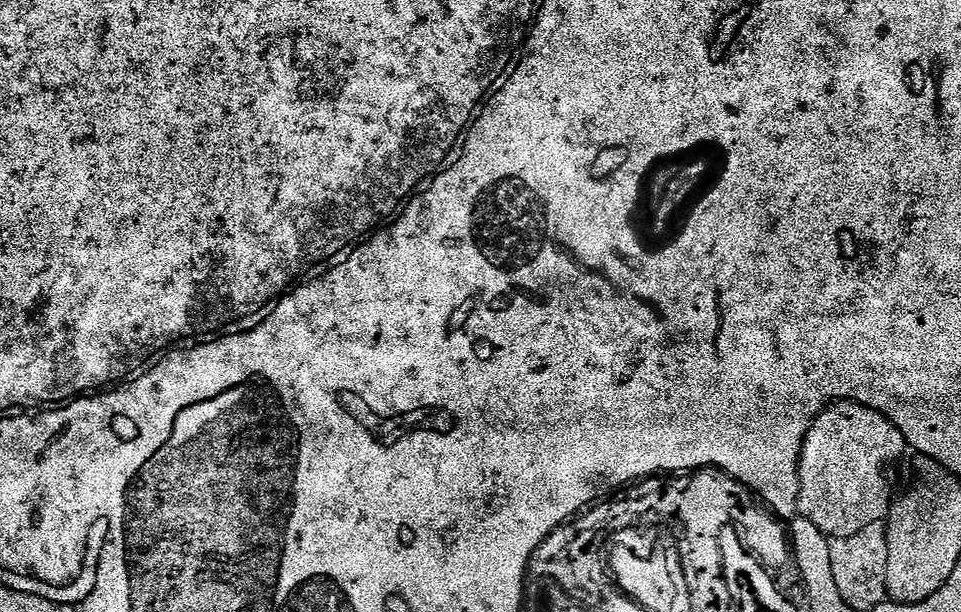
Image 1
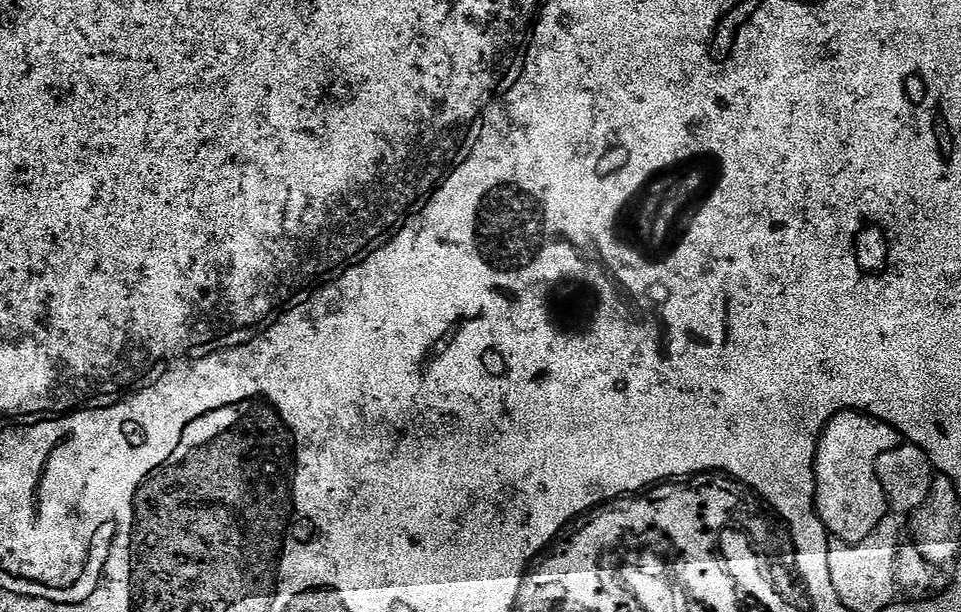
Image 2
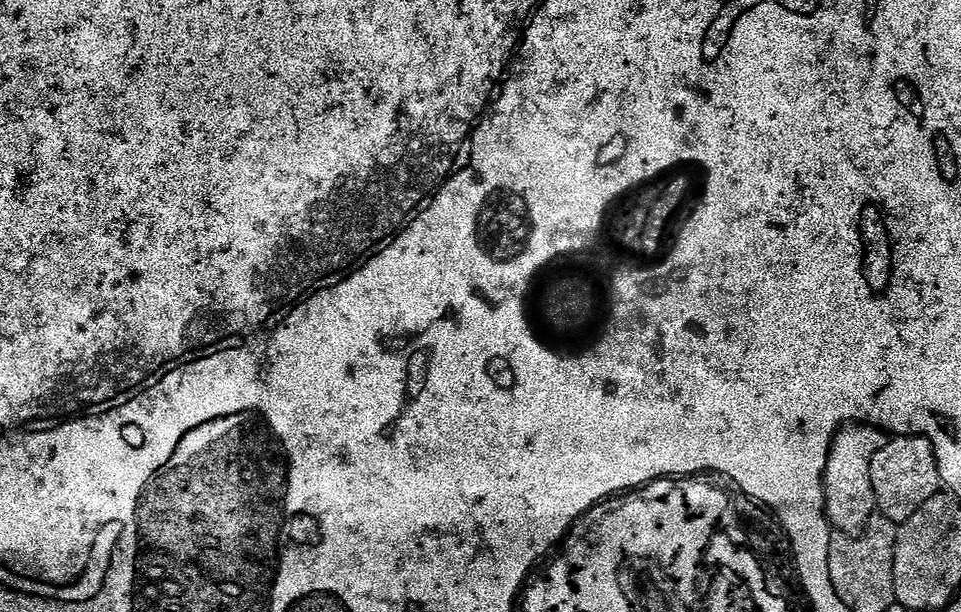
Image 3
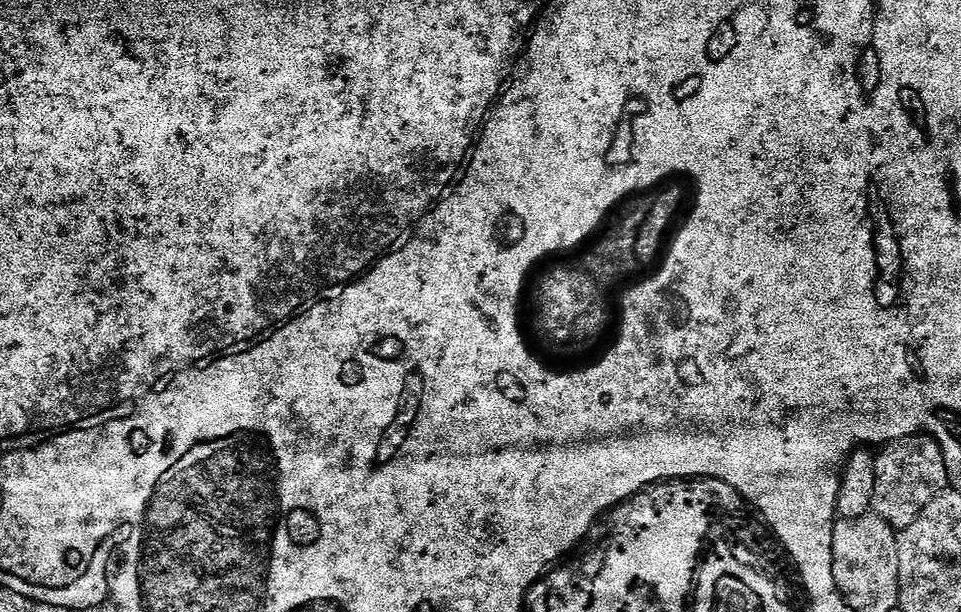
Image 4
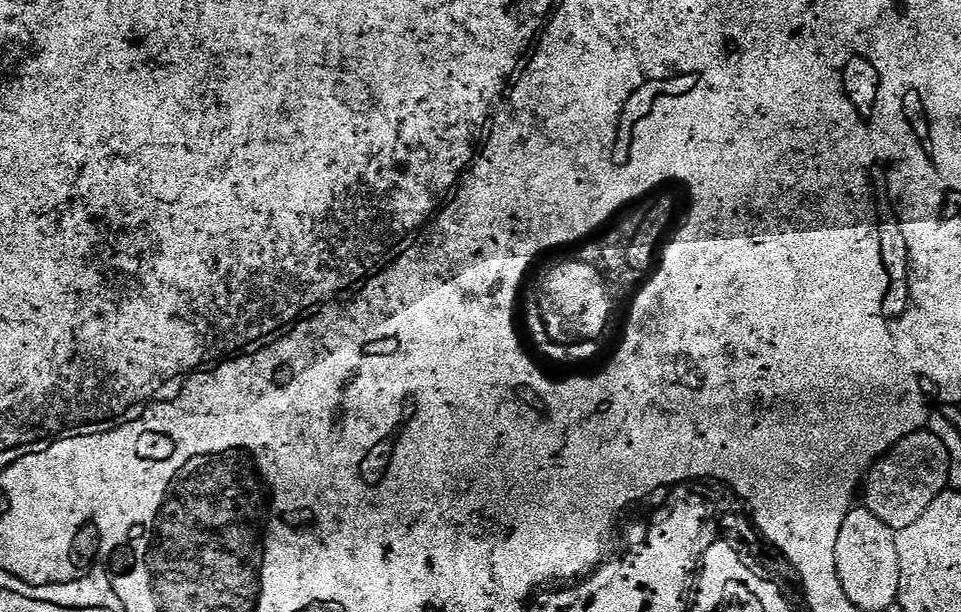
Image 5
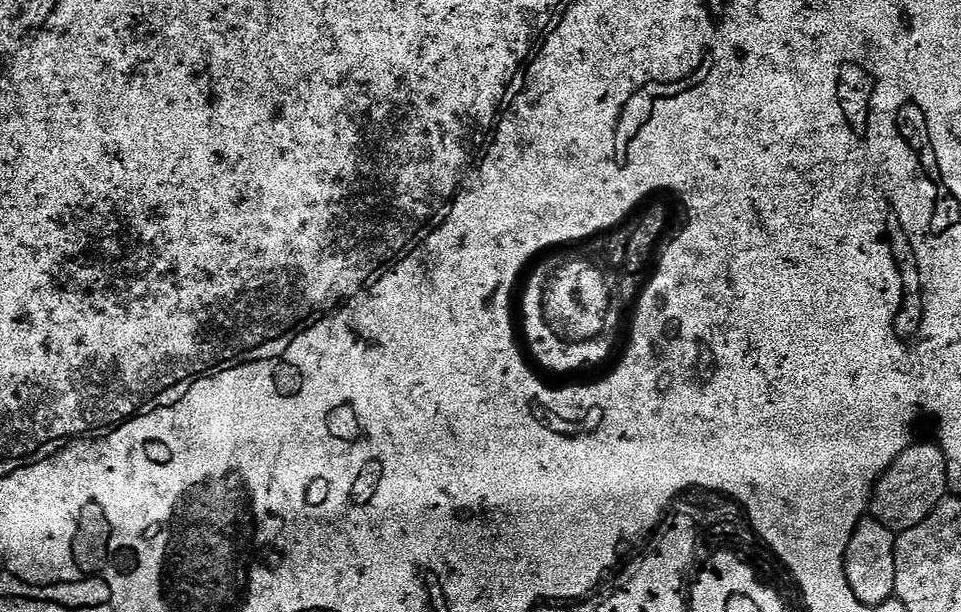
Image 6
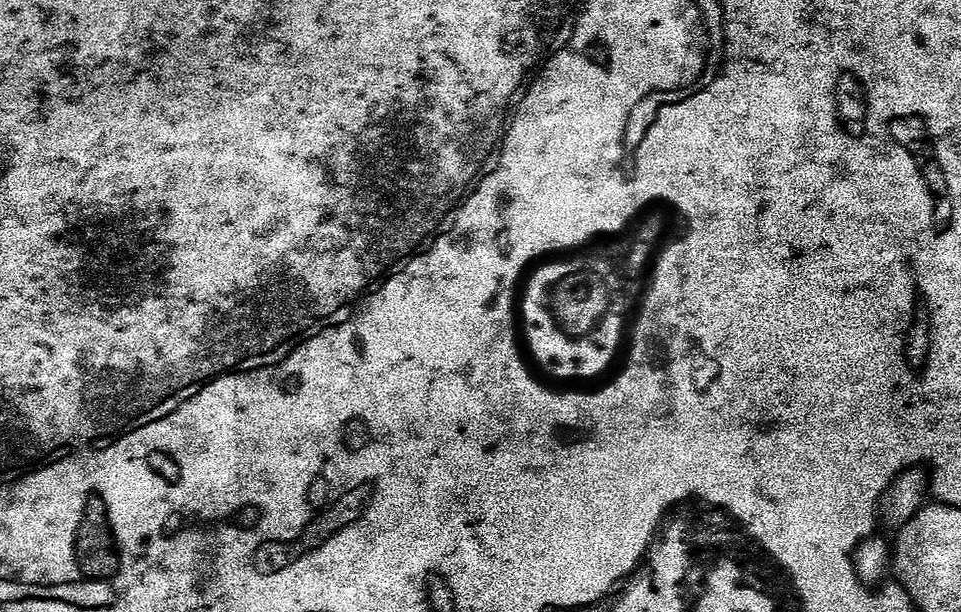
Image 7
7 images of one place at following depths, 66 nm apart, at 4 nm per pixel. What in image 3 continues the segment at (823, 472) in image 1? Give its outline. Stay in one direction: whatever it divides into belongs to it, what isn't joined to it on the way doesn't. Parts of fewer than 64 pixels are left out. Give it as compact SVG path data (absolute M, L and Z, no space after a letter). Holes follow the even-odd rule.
M850 424L840 429L832 440L832 449L824 471L824 493L828 520L840 534L859 534L877 515L874 482L870 482L870 462L886 446L889 437L870 424Z

